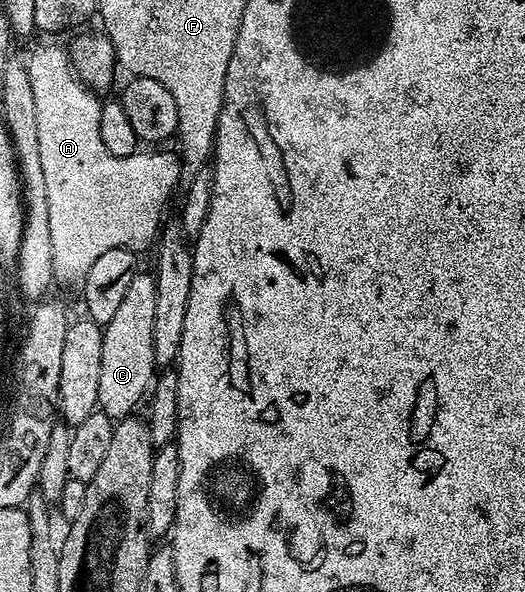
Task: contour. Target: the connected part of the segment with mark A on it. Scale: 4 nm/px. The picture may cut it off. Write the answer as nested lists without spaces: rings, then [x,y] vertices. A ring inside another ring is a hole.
[[[41,47],[33,56],[28,56],[28,68],[31,79],[32,92],[35,95],[36,108],[36,124],[39,125],[39,150],[40,160],[43,163],[43,174],[45,184],[47,184],[48,198],[48,216],[51,225],[51,244],[54,253],[54,280],[58,284],[73,283],[84,280],[85,274],[91,269],[91,265],[95,265],[95,261],[99,257],[103,257],[103,253],[107,253],[107,249],[115,249],[116,247],[126,247],[128,251],[134,253],[142,253],[154,246],[155,240],[158,238],[159,232],[163,226],[163,218],[161,214],[165,211],[165,202],[173,195],[173,190],[178,190],[181,181],[181,156],[169,151],[161,151],[165,149],[141,149],[136,155],[131,157],[113,157],[107,151],[107,145],[103,143],[103,136],[99,133],[99,115],[101,113],[102,100],[90,88],[86,87],[77,77],[73,64],[69,61],[68,50],[62,47]]]

